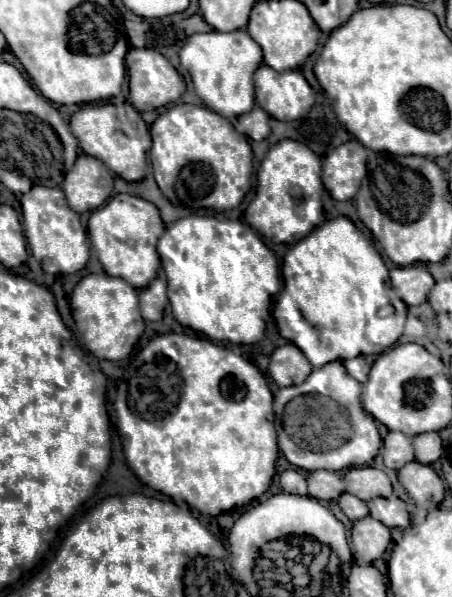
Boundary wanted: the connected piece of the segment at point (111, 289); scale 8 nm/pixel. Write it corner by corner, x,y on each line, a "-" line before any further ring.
90,273
82,277
70,297
70,309
76,323
76,331
84,341
84,347
98,359
118,361
132,353
140,335
144,333
144,319
138,307
138,293
120,277
106,273

